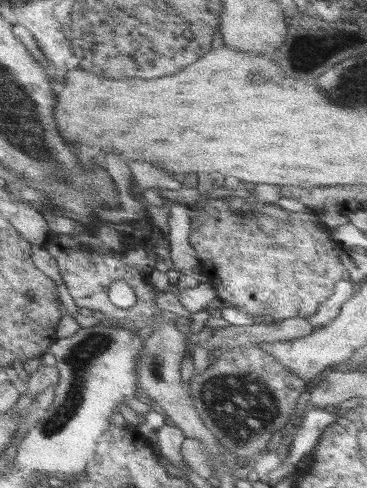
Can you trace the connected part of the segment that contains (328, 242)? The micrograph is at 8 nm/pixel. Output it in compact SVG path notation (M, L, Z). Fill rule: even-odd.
M228 196L209 199L206 212L205 221L196 222L193 211L188 236L189 244L199 257L201 273L207 276L216 296L251 316L264 315L272 321L311 316L335 292L339 281L350 280L350 274L339 257L345 249L333 240L333 229L325 226L314 211L289 212L277 203L271 205L253 200L253 196ZM195 223L199 223L201 228L194 228Z

